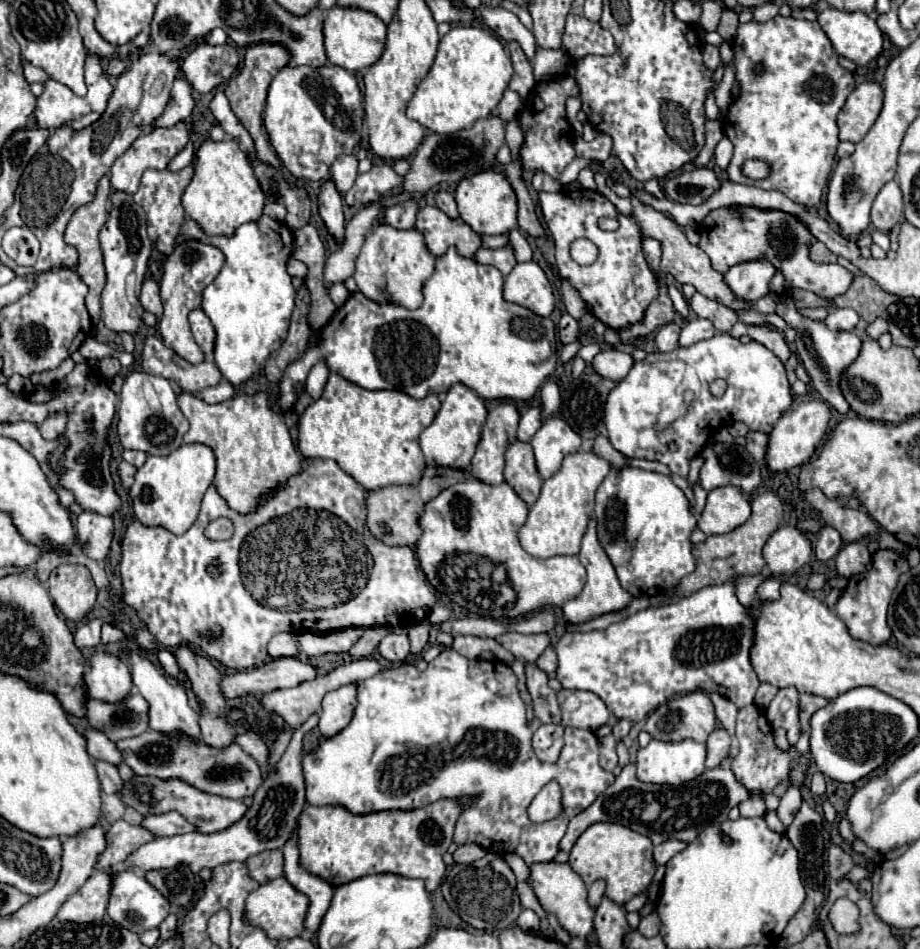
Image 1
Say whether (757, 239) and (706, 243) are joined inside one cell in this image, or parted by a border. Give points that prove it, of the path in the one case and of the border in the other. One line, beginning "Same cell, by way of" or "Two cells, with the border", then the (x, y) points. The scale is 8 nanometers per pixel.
Same cell, by way of (735, 253), (719, 250)

